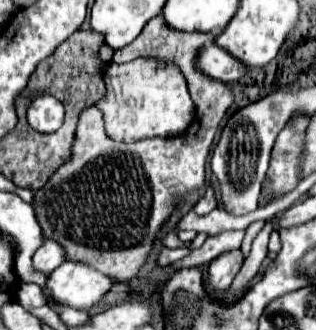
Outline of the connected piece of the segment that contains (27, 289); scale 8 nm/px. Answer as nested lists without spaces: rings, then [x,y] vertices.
[[[20,284],[18,294],[16,294],[16,300],[18,300],[18,304],[24,306],[26,310],[30,310],[30,308],[40,308],[40,306],[46,304],[44,294],[42,294],[42,290],[40,290],[36,284]]]

